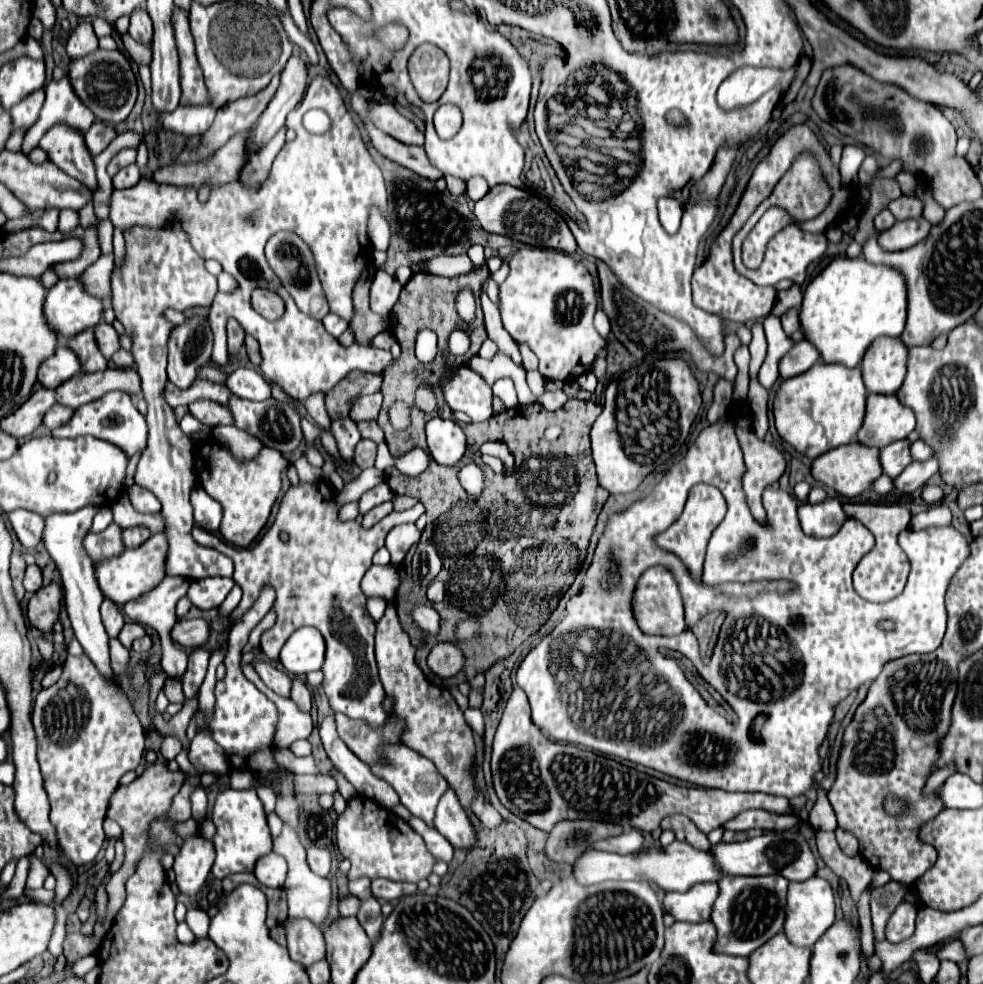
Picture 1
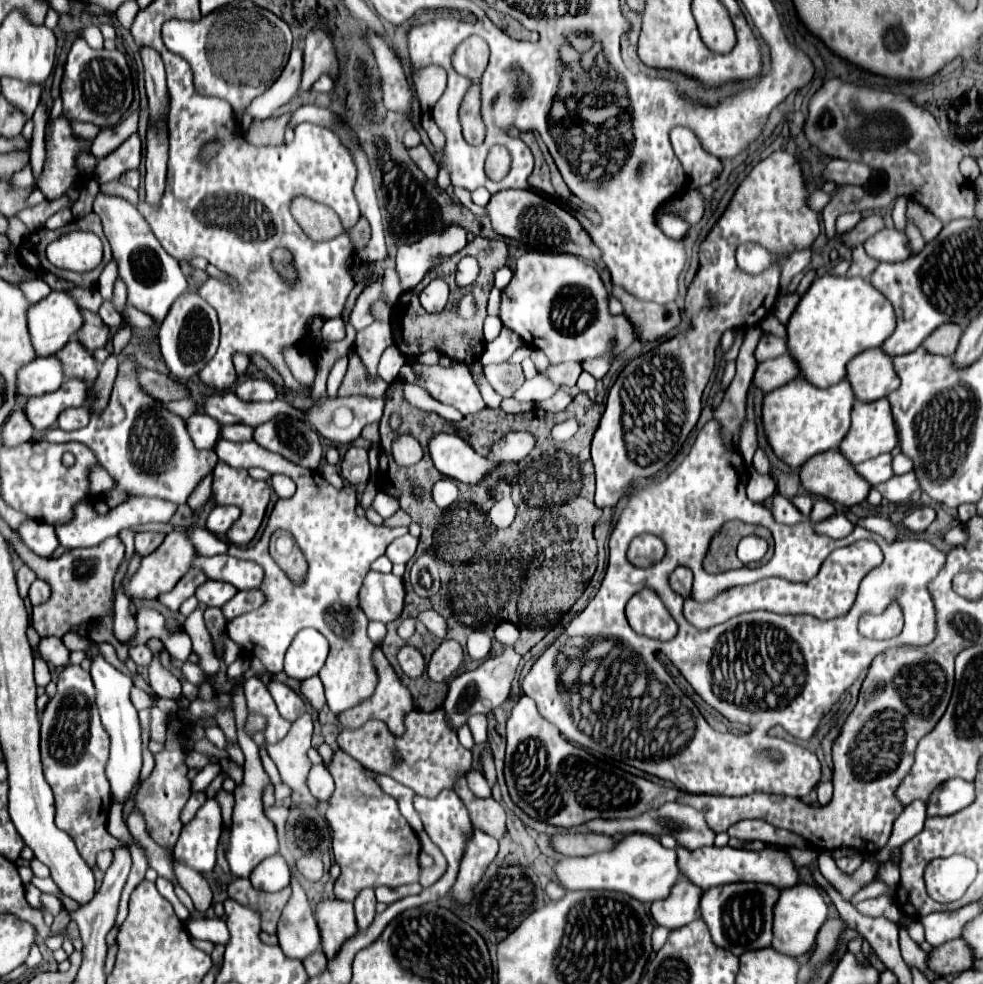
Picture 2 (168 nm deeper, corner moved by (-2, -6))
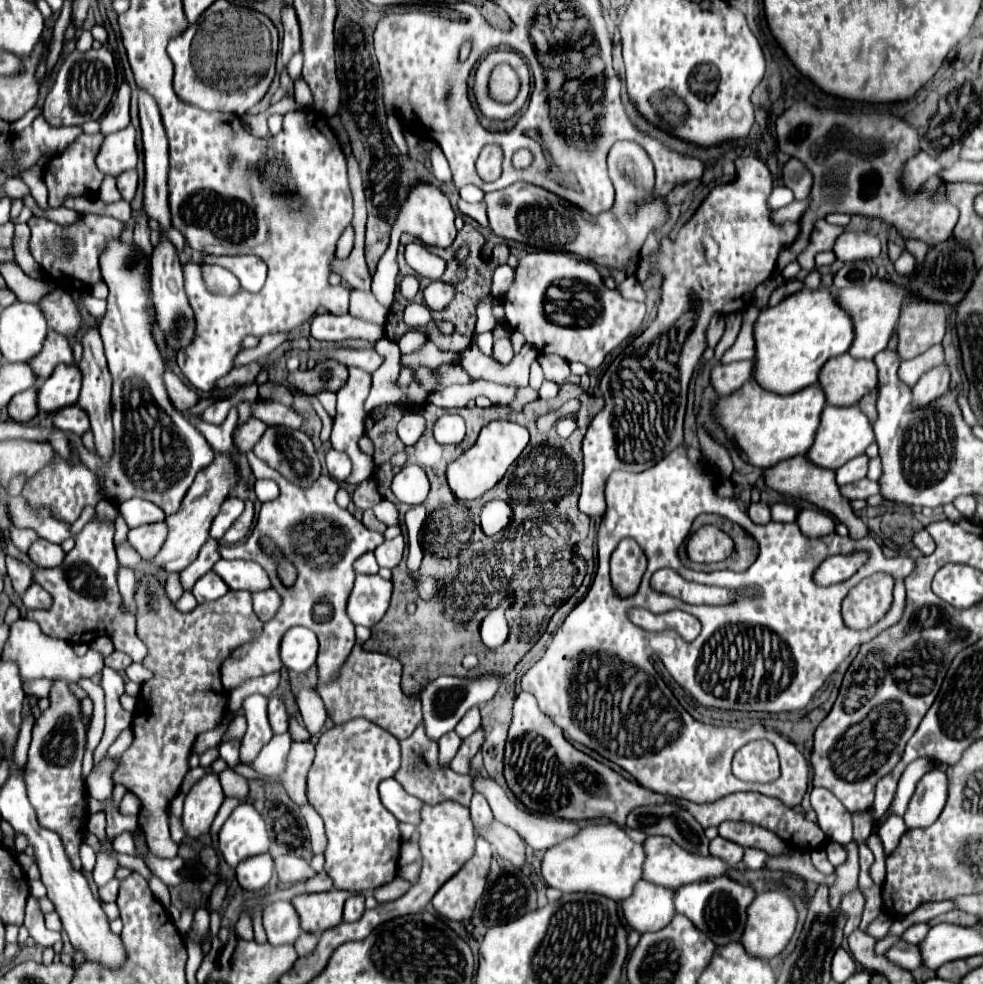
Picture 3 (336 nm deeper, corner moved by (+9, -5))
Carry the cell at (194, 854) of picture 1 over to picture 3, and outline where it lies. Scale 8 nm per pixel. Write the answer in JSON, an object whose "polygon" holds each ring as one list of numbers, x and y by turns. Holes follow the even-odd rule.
{"polygon":[[208,772,202,780,198,780,192,786,192,790,186,796,182,814,182,826,188,842,194,842,210,832,210,826,216,818,222,800,224,792,218,782,218,774,214,772]]}

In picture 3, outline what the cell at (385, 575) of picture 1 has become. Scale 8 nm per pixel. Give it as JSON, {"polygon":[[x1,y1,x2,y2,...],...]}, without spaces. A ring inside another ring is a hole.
{"polygon":[[358,574,348,598,348,616,354,624,372,628,382,620,390,606,392,582,376,576]]}

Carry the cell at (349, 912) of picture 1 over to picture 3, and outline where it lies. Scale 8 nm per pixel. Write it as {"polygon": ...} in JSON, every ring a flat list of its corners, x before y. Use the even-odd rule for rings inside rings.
{"polygon":[[352,720,342,726,334,726,326,730,318,744,316,744,316,758,308,772,306,782,306,796,308,802,316,808,322,816,326,826,326,874,332,878,336,890,348,890,354,894,362,894,374,890,382,884,388,884,398,872,398,858,402,846,402,834,398,830,398,820,382,806,378,796,378,784,386,778,392,778,394,772,400,768,400,746,398,740,382,730,380,726,368,720]]}

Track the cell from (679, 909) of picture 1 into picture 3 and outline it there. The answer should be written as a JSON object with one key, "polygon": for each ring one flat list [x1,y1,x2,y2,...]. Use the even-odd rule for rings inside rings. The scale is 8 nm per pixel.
{"polygon":[[640,880,634,894,622,902,622,910,630,928,642,934,656,932,668,926,676,916,674,890]]}

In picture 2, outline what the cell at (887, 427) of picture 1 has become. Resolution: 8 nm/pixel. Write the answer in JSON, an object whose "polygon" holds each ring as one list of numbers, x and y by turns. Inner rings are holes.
{"polygon":[[877,399,871,403,855,401,851,409,851,427,839,445,839,451,843,453,843,457,851,461,851,465,859,465,881,453,889,453,893,447,897,447,897,429,891,417,889,401,887,399]]}

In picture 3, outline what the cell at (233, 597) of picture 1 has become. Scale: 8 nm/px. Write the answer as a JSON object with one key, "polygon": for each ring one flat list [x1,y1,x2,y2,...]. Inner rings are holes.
{"polygon":[[268,588,264,592,254,592,252,594,252,604,254,604,256,616,262,622,266,622,266,620,270,620,276,614,276,610,280,606,280,596,272,588]]}

